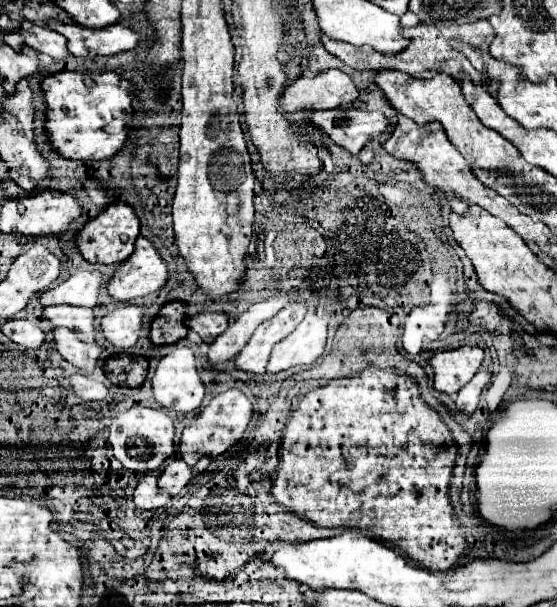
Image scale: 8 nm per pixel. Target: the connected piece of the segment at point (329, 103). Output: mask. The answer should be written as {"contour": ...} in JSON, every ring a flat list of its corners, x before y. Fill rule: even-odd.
{"contour":[[329,69,319,73,317,77,299,77,293,81,283,93,283,109,299,111,299,109,333,109,333,107,351,107,359,97,359,91,353,79,339,71]]}

